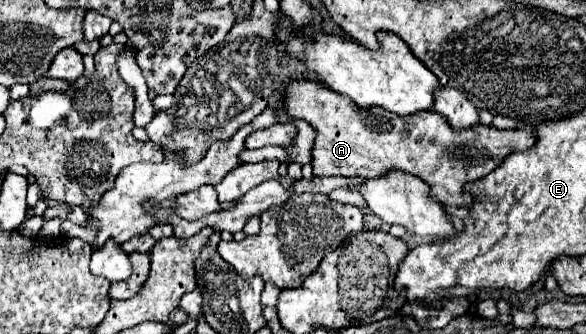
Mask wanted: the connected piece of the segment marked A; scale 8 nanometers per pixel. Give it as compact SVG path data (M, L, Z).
M290 80L284 84L284 106L290 118L304 120L316 130L312 148L314 176L378 178L390 168L398 168L430 184L430 196L446 206L470 206L472 198L462 192L466 182L484 178L510 152L528 150L536 144L534 134L524 130L498 130L484 124L466 130L450 128L446 118L434 110L416 112L414 116L394 116L384 108L362 110L348 96L310 80Z

